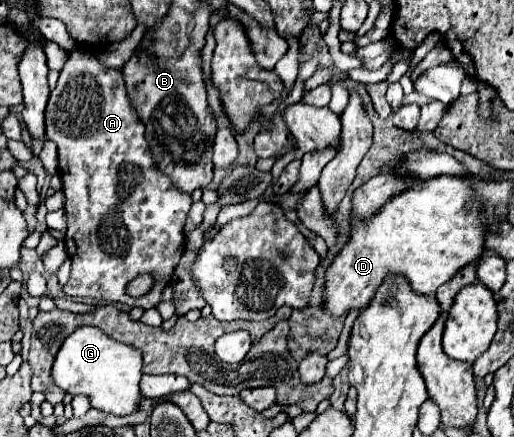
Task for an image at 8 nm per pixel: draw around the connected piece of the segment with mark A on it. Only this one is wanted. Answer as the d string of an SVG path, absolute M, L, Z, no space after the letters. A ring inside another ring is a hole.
M73 50L69 52L69 58L59 74L59 82L55 86L55 90L51 92L49 96L49 104L47 104L47 116L45 116L45 124L47 124L47 138L49 140L55 140L55 144L59 146L59 174L61 174L61 180L63 180L63 194L65 194L65 214L67 214L67 232L65 232L65 246L67 246L67 254L73 262L71 266L71 274L69 274L69 280L67 284L63 286L63 292L67 296L81 296L81 298L93 298L99 302L121 302L121 304L127 304L131 308L143 308L143 310L149 310L149 308L157 308L157 304L161 302L161 294L163 294L163 288L171 282L173 278L173 270L181 258L181 252L185 250L185 236L183 236L183 228L185 228L185 218L187 218L187 212L191 208L191 194L185 194L181 192L179 188L173 186L171 178L167 174L163 174L153 156L151 156L151 150L149 150L149 144L145 140L145 126L141 124L129 96L127 96L127 88L125 88L125 82L123 82L123 74L121 70L113 70L113 68L107 68L103 66L95 56L87 54L87 52L81 52L81 50ZM145 272L151 272L155 276L155 286L153 290L143 296L143 298L131 298L125 294L125 288L129 284L131 278L139 276L139 274L145 274Z

